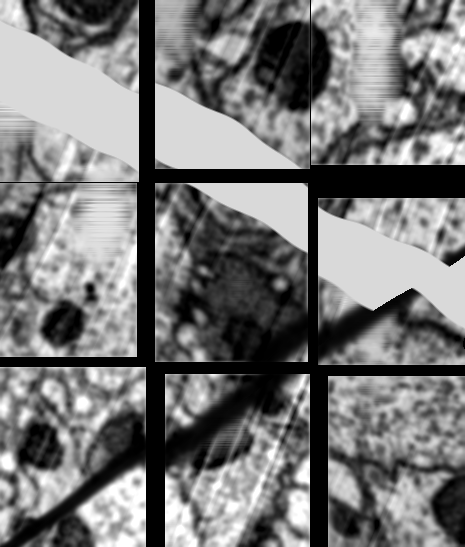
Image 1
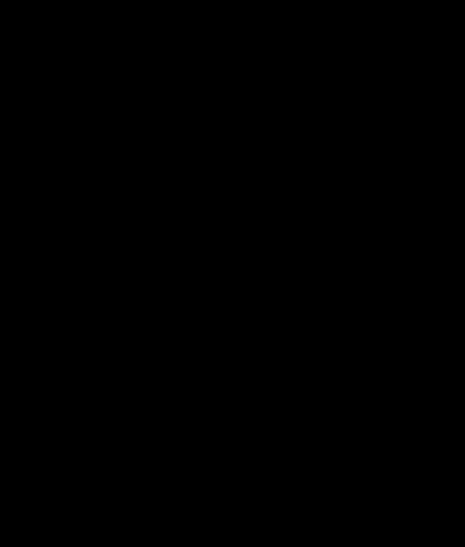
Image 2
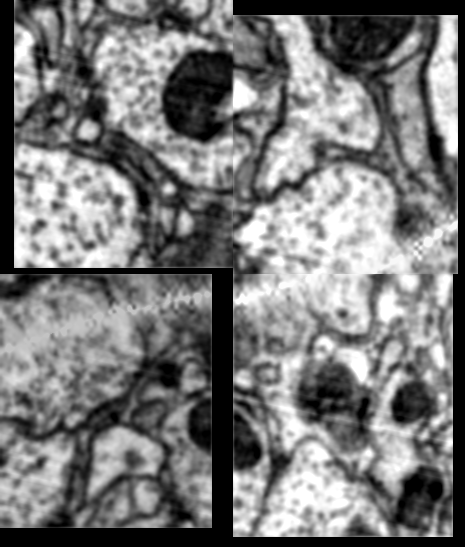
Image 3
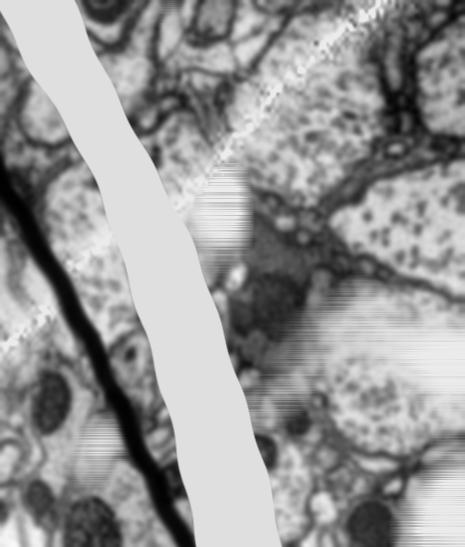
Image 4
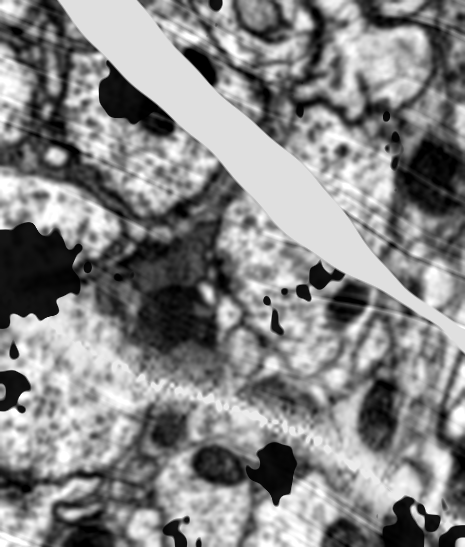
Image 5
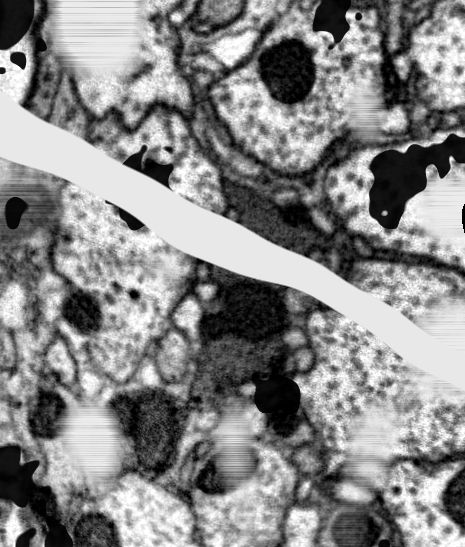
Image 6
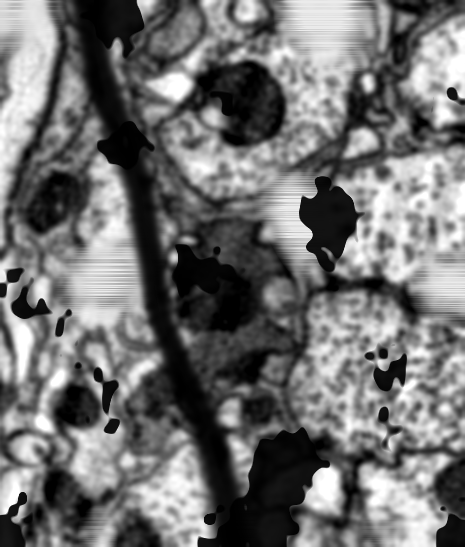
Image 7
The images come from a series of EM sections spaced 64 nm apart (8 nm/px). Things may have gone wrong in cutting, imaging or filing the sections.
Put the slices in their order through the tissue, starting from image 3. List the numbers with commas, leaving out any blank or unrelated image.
3, 7, 1, 6, 5, 4

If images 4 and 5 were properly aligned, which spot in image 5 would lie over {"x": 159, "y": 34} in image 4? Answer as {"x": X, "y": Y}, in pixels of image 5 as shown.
{"x": 325, "y": 23}

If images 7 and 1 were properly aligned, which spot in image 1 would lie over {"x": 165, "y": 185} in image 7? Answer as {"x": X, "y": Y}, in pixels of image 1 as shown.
{"x": 181, "y": 211}

